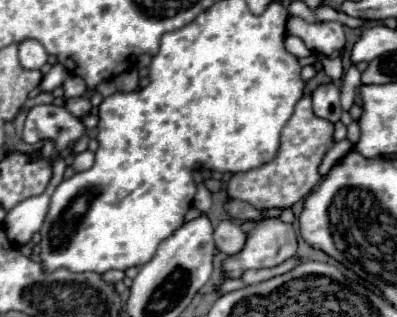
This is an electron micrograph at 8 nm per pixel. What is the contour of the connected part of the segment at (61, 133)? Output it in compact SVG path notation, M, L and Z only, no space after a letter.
M42 104L30 108L22 130L22 140L26 144L52 140L56 144L56 152L62 152L64 148L76 144L84 134L84 122L72 116L64 106Z

